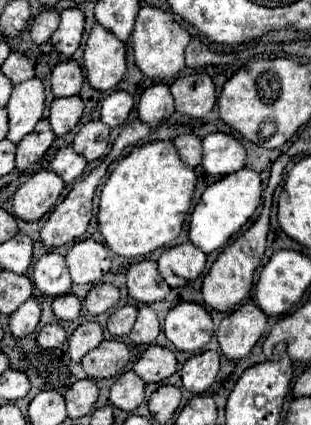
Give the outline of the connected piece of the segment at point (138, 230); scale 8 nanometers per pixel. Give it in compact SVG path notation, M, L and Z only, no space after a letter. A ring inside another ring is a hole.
M172 140L146 142L124 156L100 192L98 224L106 246L126 258L148 256L170 244L182 230L196 186L196 172L176 152Z

